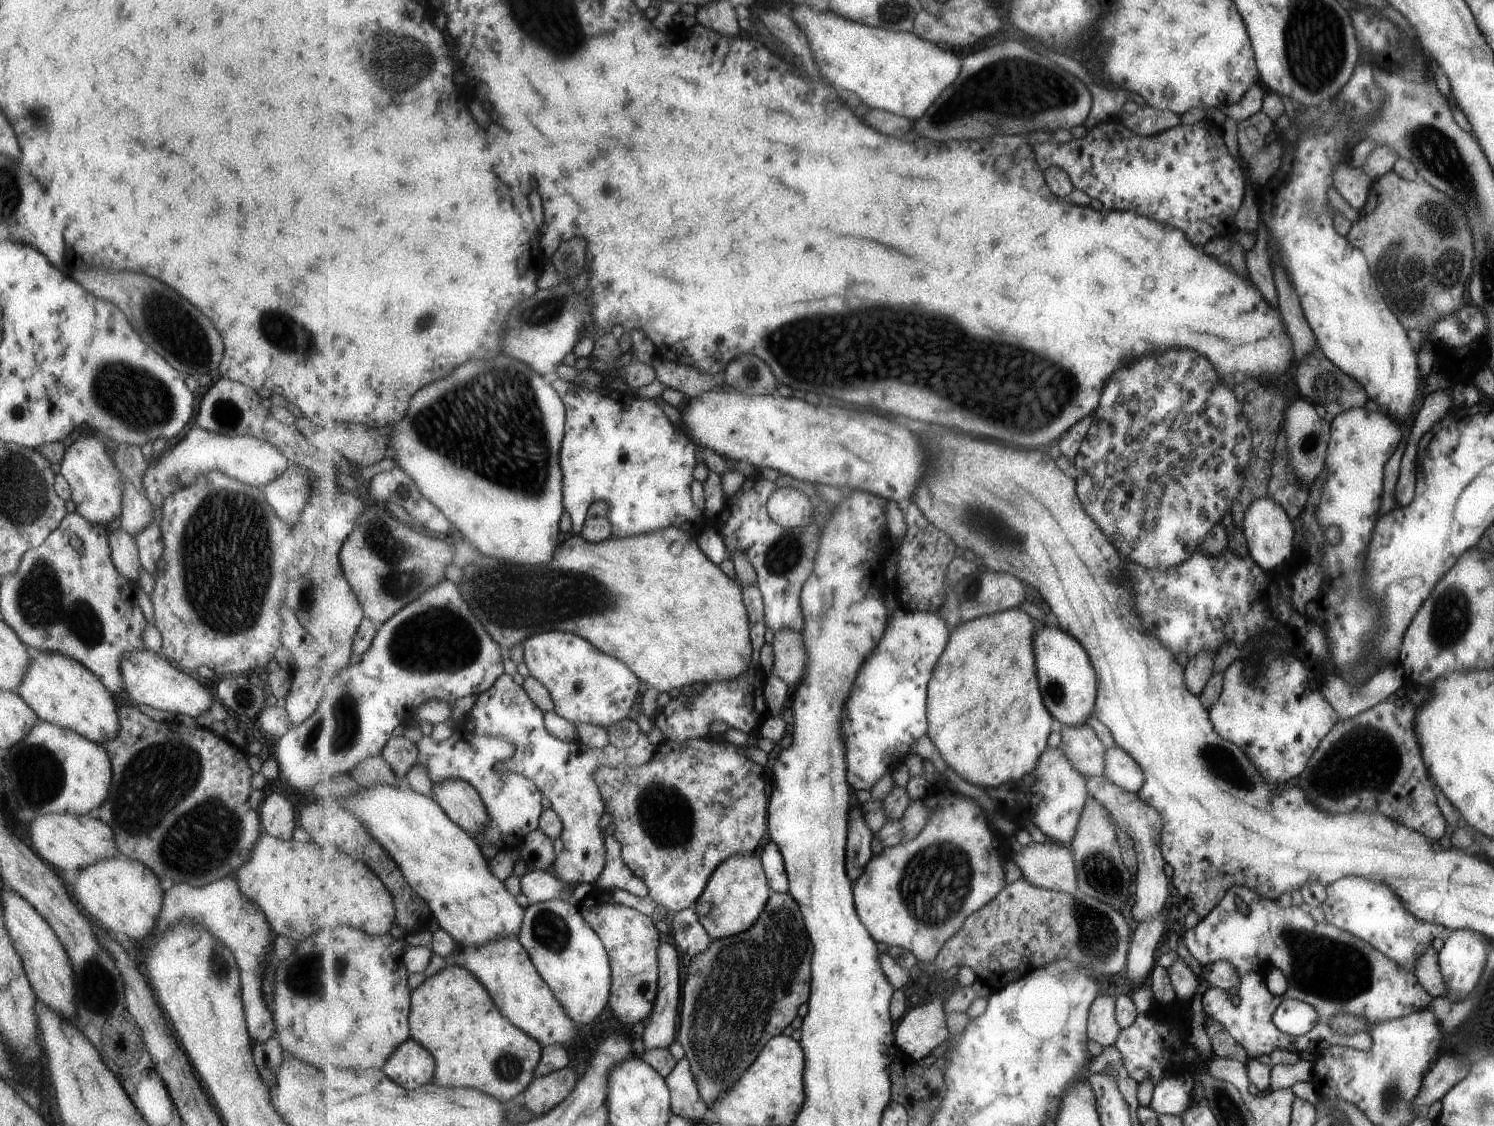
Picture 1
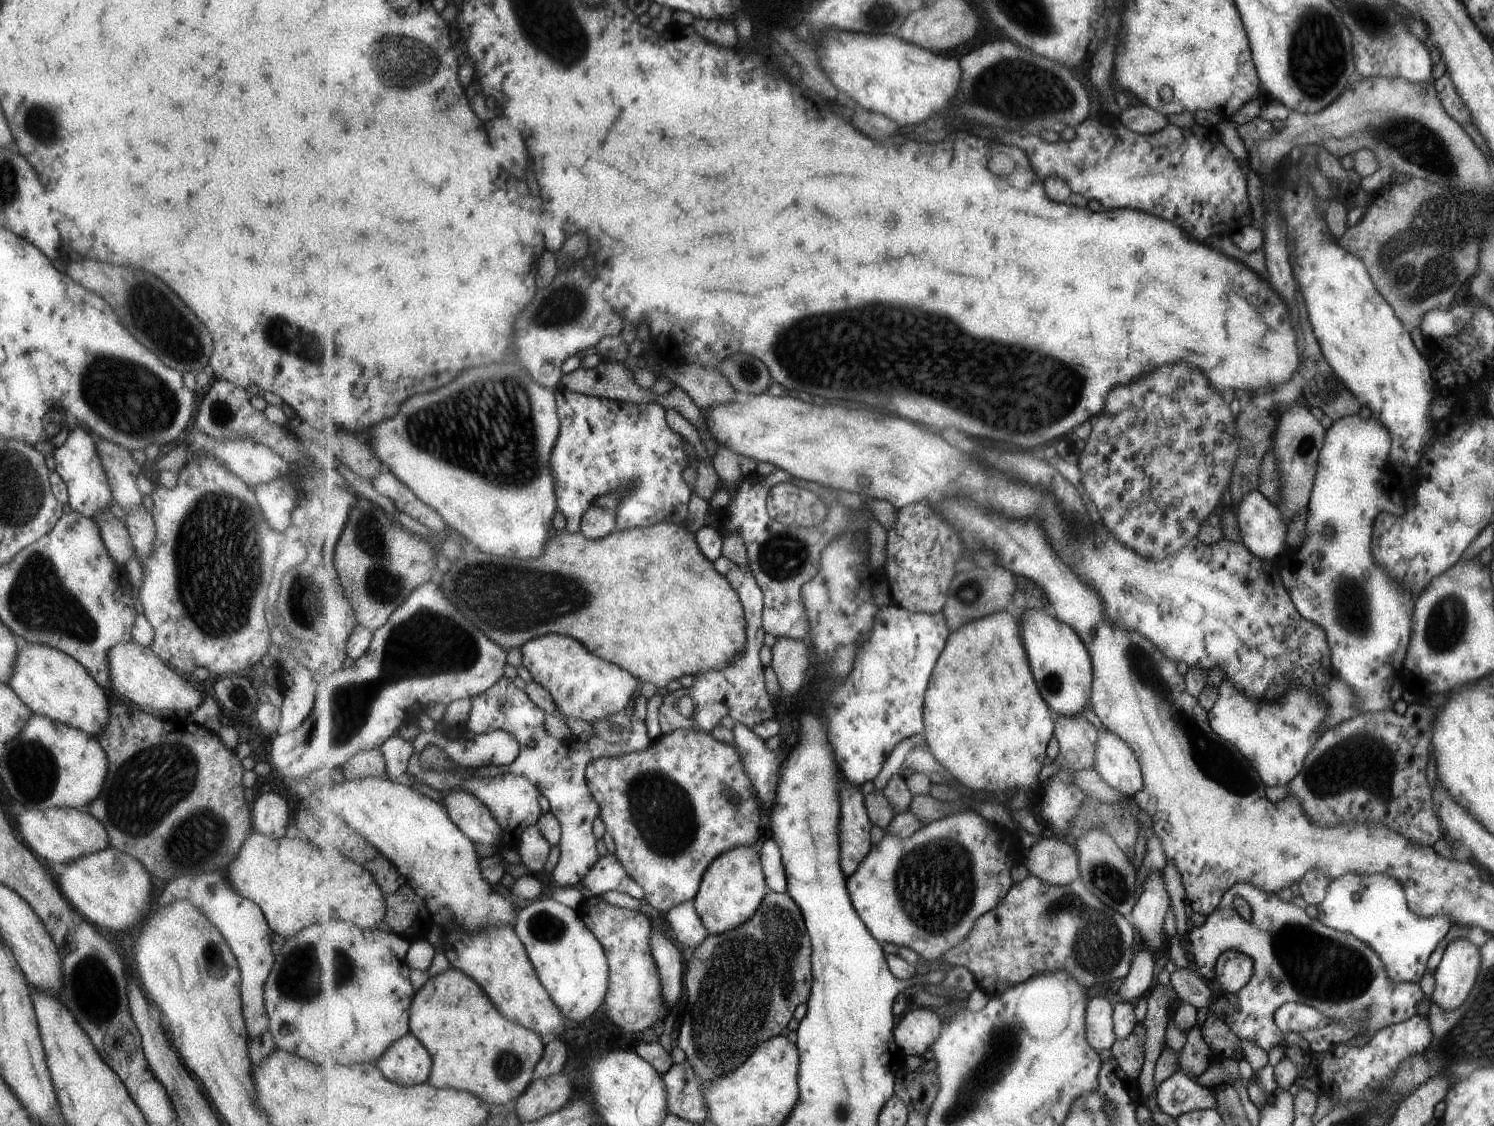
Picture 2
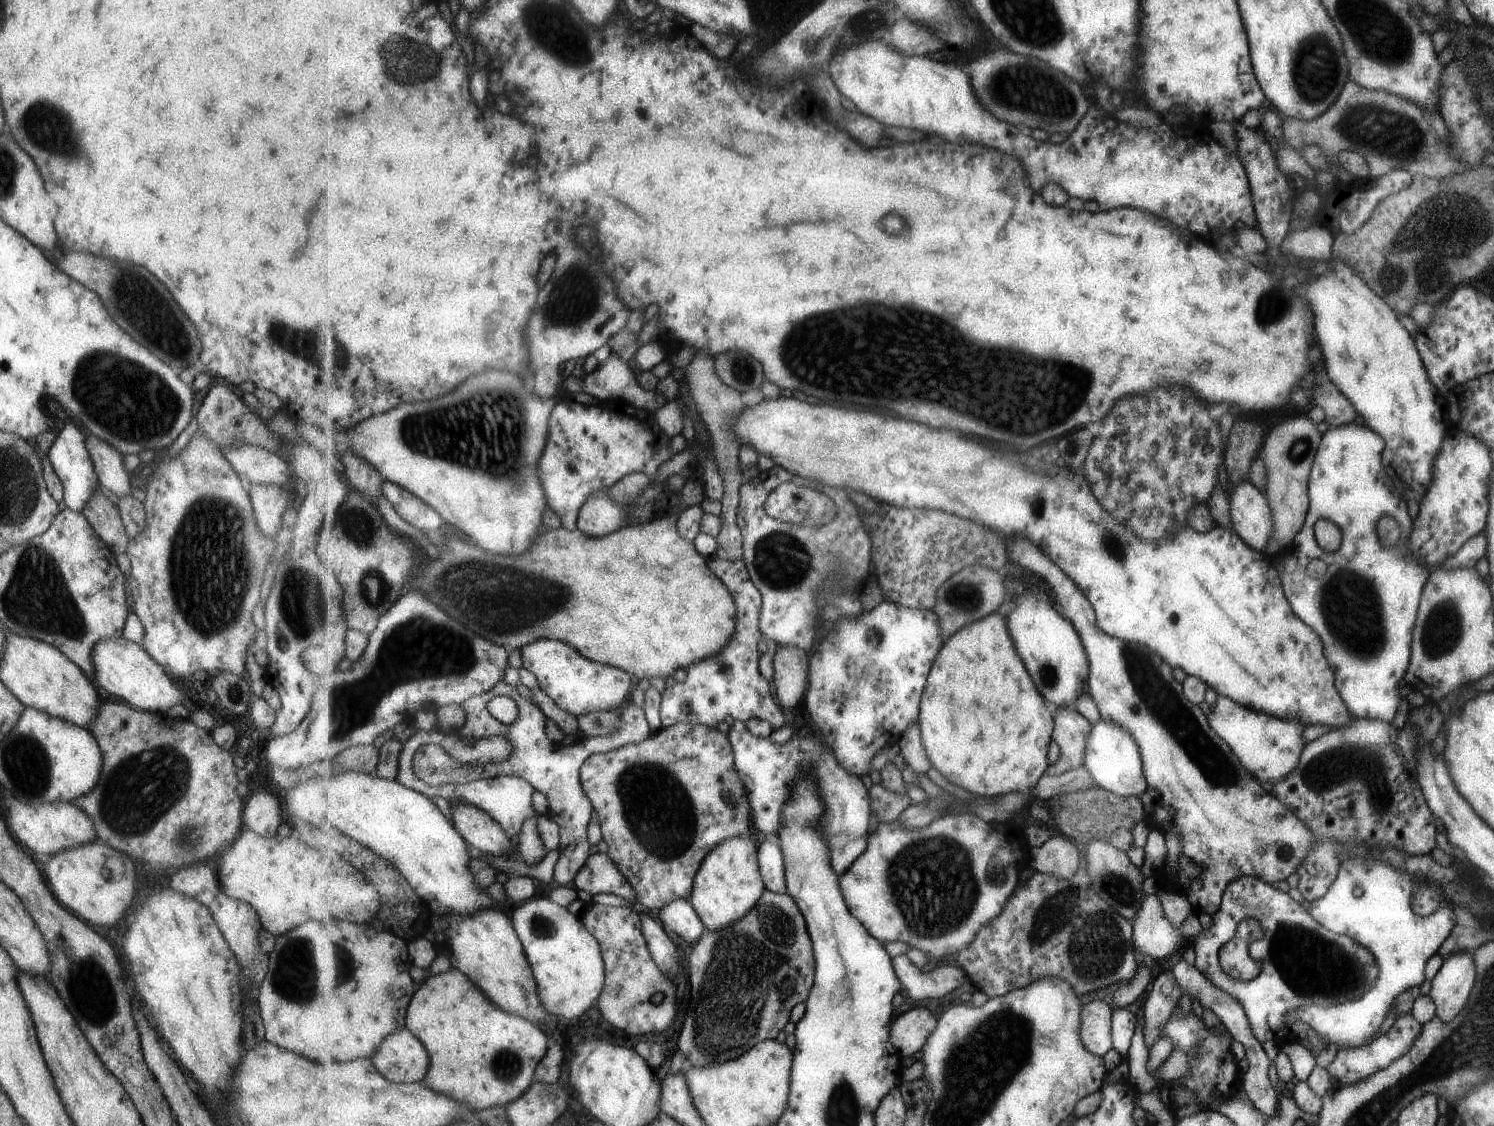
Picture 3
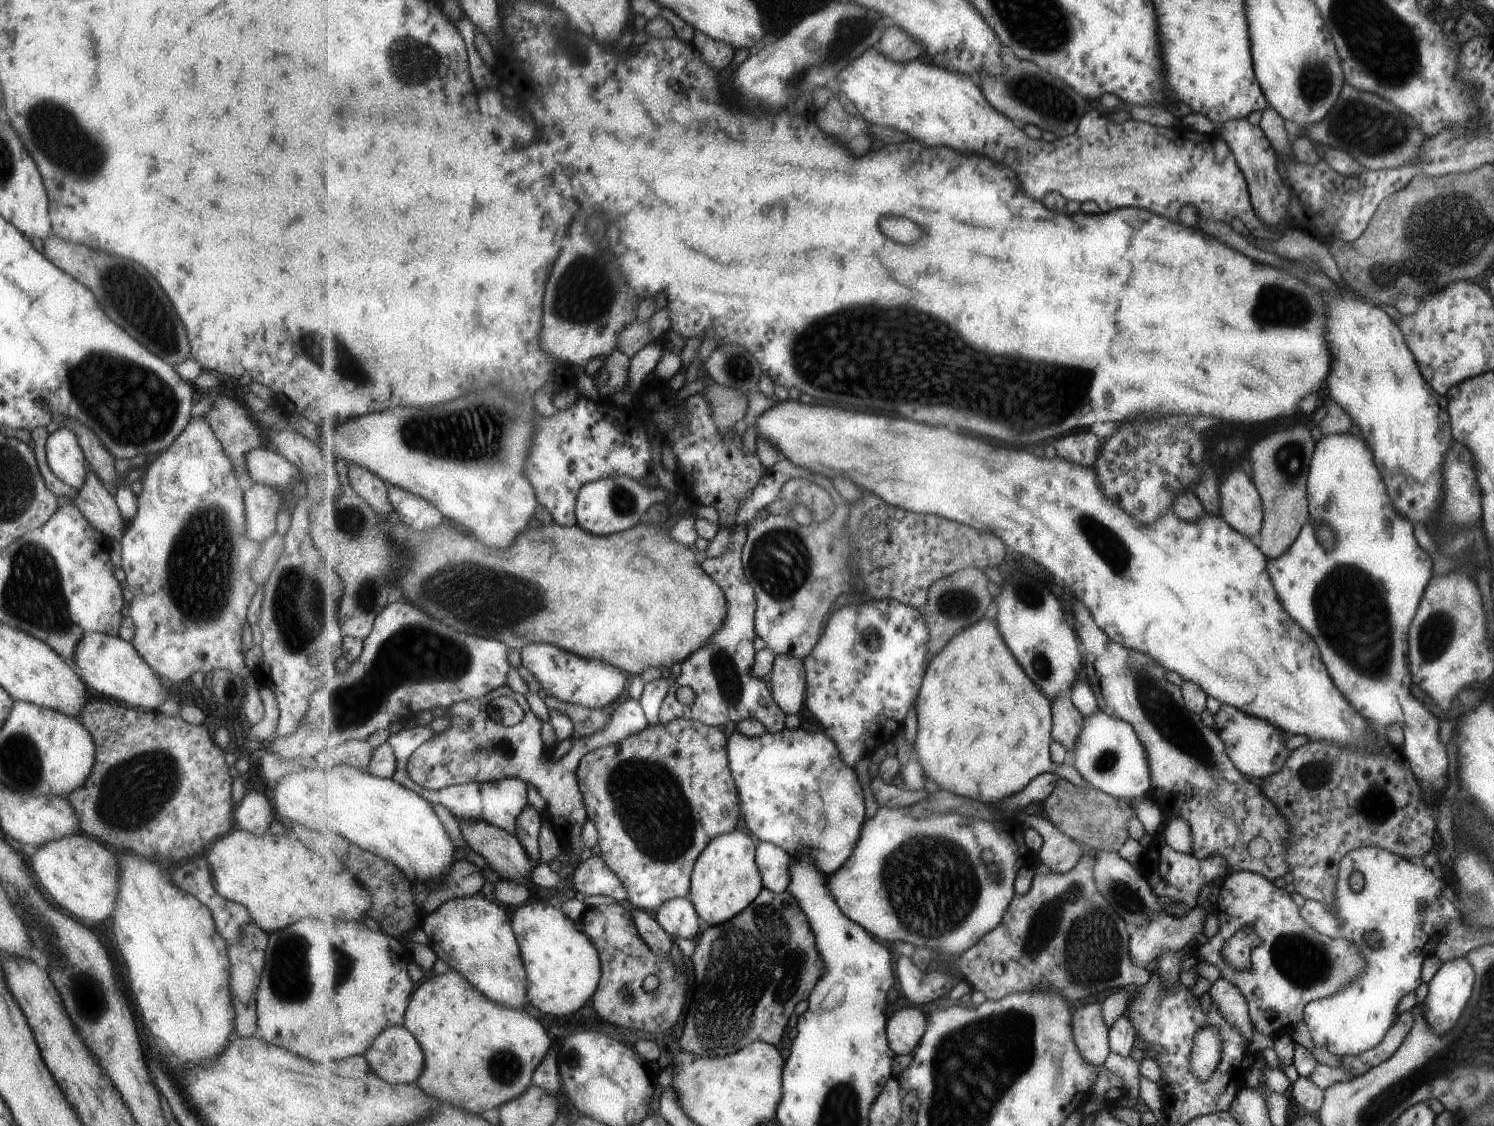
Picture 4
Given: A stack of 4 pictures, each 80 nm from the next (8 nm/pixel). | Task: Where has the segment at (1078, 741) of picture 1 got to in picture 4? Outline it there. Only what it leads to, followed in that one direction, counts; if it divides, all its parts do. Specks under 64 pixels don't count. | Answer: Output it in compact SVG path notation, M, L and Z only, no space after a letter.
M1070 695L1053 699L1053 738L1067 750L1073 751L1084 727L1085 716L1075 706Z

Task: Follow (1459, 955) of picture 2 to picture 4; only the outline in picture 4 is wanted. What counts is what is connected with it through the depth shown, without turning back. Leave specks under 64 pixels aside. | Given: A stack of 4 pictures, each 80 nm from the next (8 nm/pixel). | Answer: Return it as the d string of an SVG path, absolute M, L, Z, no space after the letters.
M1465 957L1442 962L1428 981L1428 991L1422 1000L1426 1008L1424 1019L1431 1030L1438 1035L1447 1032L1461 1017L1463 1009L1470 1005L1474 986L1474 969Z

